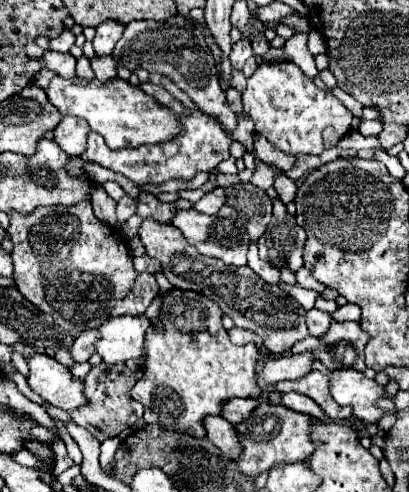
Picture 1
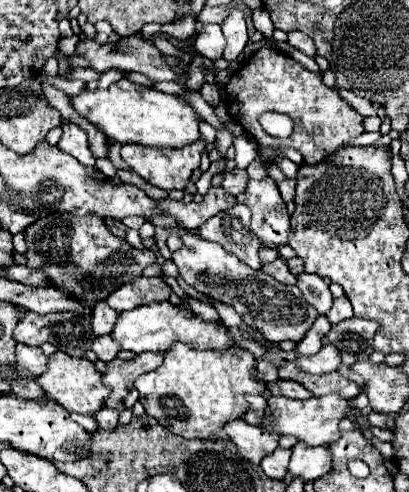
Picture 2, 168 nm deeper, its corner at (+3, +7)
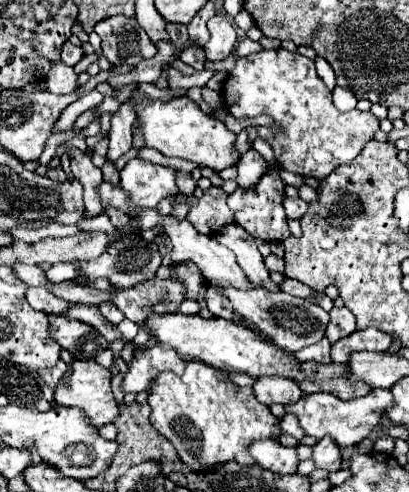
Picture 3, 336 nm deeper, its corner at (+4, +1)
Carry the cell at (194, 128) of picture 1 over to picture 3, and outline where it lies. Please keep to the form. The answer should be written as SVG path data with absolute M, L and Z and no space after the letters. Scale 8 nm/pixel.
M133 158L121 170L121 186L131 194L131 200L139 206L157 206L169 196L177 196L175 184L177 170L161 164L151 164L141 158Z

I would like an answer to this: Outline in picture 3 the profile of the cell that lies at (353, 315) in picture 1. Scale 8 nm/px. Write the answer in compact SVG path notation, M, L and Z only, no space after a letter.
M345 306L343 308L333 308L329 312L331 320L327 324L327 338L331 344L335 344L339 338L345 338L347 334L355 332L355 316L351 314L351 310L347 310Z

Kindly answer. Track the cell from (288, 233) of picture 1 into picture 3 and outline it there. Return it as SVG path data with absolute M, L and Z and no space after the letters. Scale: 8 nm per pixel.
M271 172L263 174L263 178L251 188L251 190L241 190L237 188L233 194L229 194L227 204L235 212L235 222L241 224L249 234L255 238L261 238L265 242L283 242L287 238L289 228L287 228L287 216L283 210L283 180Z

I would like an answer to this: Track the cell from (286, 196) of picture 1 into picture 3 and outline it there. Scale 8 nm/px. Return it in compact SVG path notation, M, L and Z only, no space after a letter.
M299 196L285 198L283 208L287 212L287 218L301 218L307 212L307 202L303 202Z

